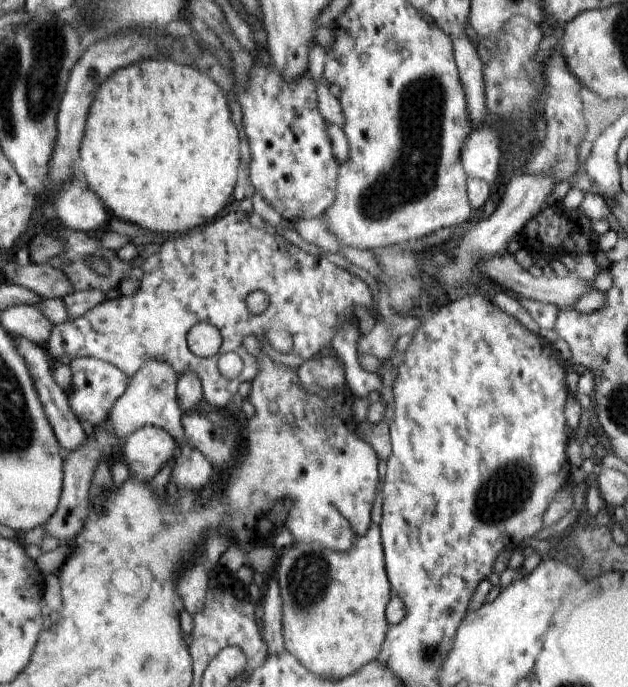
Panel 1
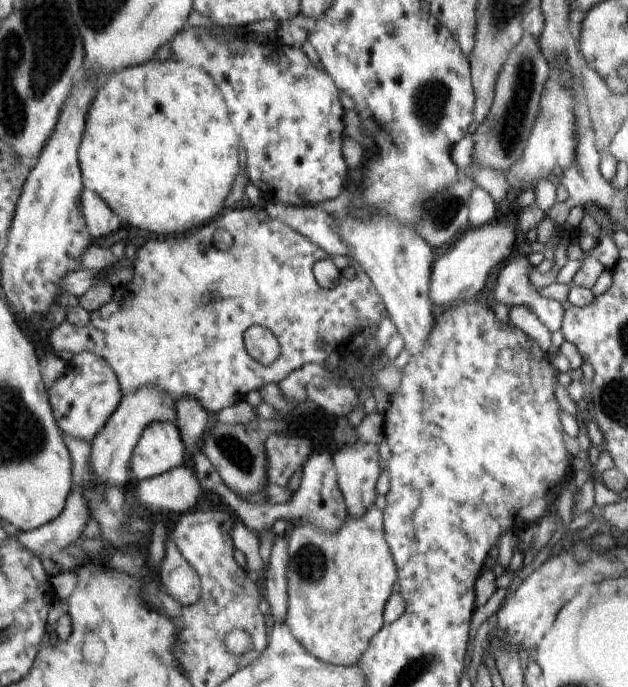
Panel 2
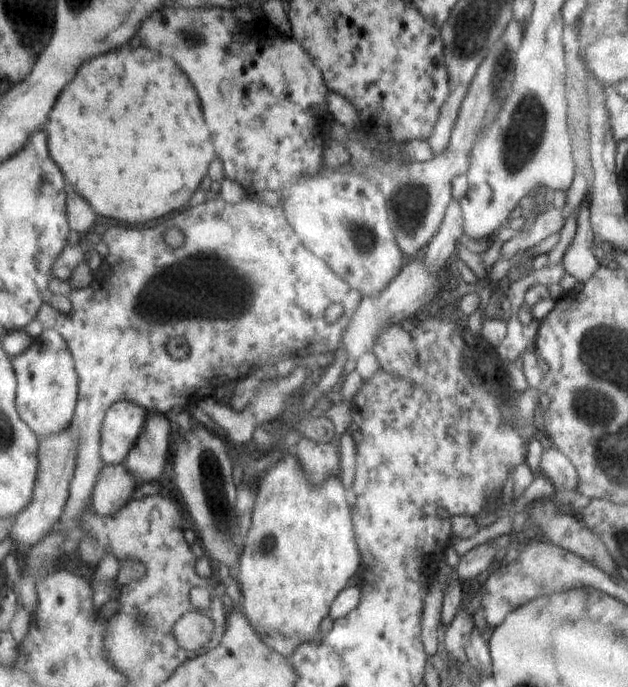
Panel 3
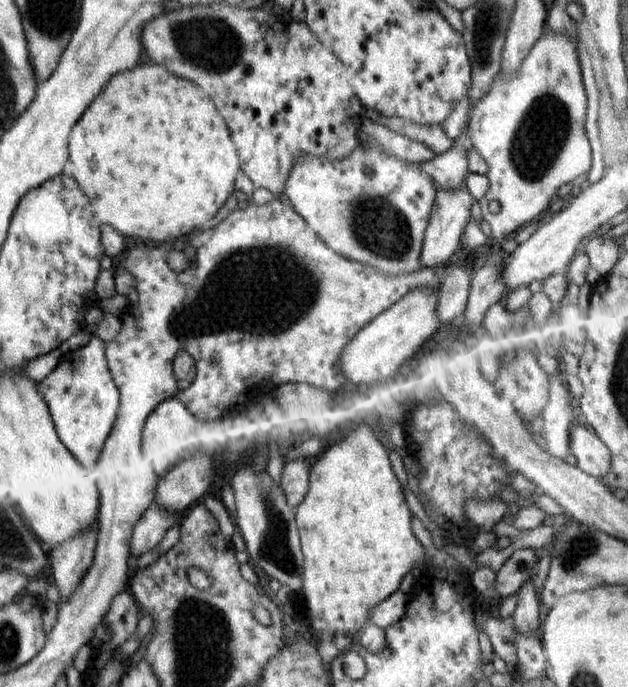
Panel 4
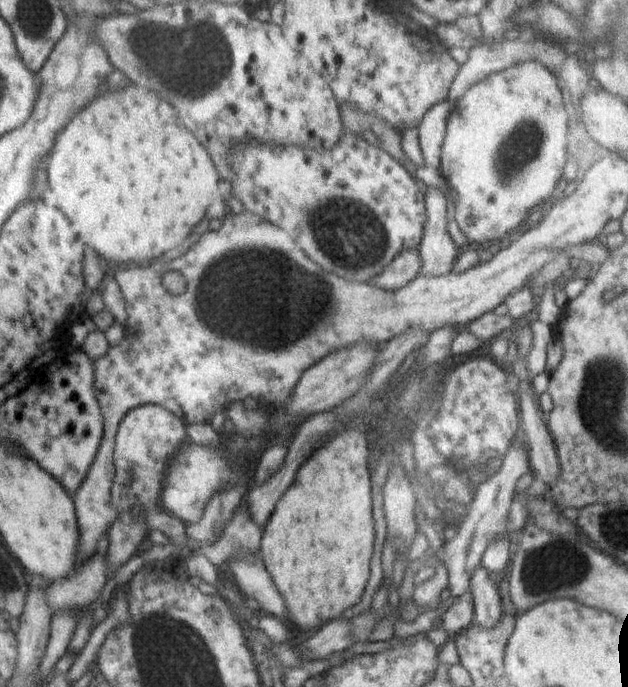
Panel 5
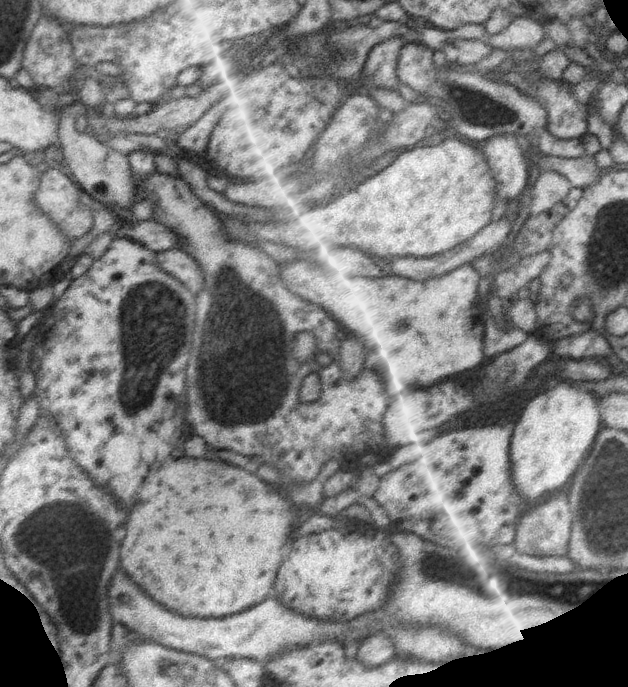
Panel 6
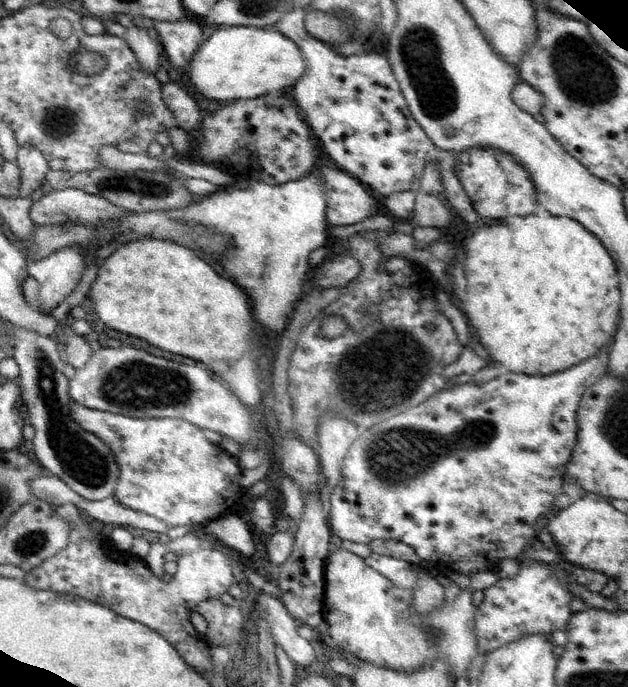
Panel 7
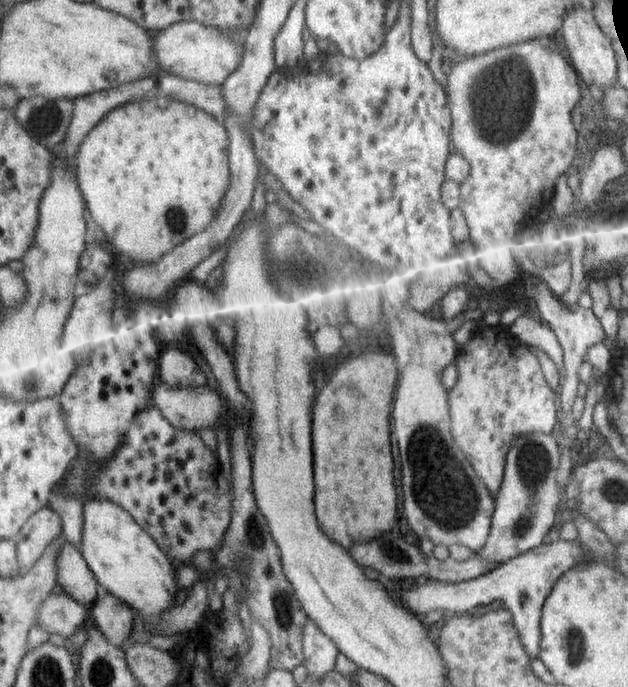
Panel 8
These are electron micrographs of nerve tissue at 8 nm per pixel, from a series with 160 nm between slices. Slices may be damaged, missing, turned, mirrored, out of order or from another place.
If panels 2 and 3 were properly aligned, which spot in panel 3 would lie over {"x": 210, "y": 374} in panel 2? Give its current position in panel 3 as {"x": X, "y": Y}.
{"x": 173, "y": 363}

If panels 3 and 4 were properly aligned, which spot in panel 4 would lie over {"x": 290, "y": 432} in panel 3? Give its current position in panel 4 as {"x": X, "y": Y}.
{"x": 334, "y": 435}

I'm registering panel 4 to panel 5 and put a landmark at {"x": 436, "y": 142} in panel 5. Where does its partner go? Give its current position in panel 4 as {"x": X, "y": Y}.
{"x": 459, "y": 125}

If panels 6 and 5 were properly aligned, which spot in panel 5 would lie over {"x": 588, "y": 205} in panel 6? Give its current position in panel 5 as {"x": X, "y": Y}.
{"x": 244, "y": 673}

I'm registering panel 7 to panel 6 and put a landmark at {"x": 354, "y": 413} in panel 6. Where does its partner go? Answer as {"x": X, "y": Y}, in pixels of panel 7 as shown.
{"x": 359, "y": 244}

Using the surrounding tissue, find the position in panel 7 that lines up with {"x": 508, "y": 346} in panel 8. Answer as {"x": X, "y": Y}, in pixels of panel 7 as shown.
{"x": 220, "y": 506}

